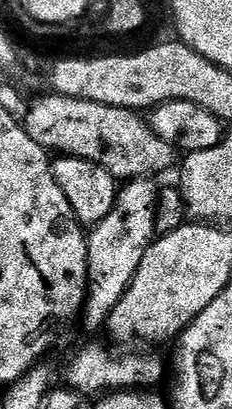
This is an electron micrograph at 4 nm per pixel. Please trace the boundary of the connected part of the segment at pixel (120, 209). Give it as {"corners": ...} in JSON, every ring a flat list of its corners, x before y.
{"corners":[[153,178,131,179,123,182,118,189,116,205,112,213,100,221,100,225,89,228,86,236,86,260,88,261,88,284,86,305,80,323,90,331,98,331,110,322,112,309,120,305,120,297,128,293,144,253,153,245,156,238,156,205,158,204,159,184]]}

